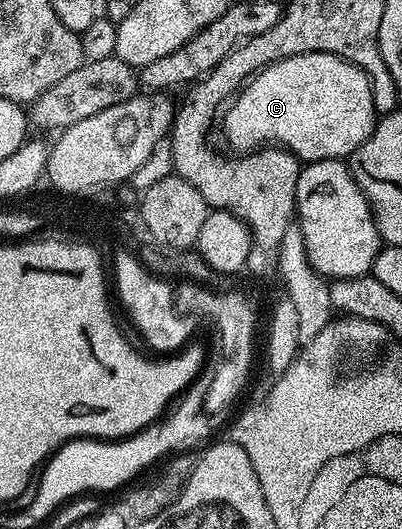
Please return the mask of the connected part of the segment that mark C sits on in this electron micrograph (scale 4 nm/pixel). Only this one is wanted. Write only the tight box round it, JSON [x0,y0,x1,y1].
[221,53,376,163]

